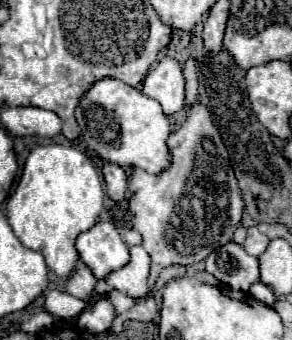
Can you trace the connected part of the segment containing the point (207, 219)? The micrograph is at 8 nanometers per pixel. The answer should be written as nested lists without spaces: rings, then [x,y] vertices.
[[[200,99],[188,107],[182,129],[172,133],[172,137],[168,139],[168,145],[172,149],[172,165],[162,175],[150,175],[150,173],[144,173],[142,169],[132,169],[132,177],[128,183],[130,211],[134,215],[132,227],[142,235],[144,239],[142,245],[152,259],[152,269],[148,279],[150,287],[156,283],[164,267],[198,263],[206,259],[212,251],[232,241],[232,233],[240,225],[242,211],[244,211],[244,203],[238,193],[238,181],[230,167],[228,151],[224,147],[224,141],[218,129],[212,123],[210,111],[206,109],[206,105],[202,105]]]

